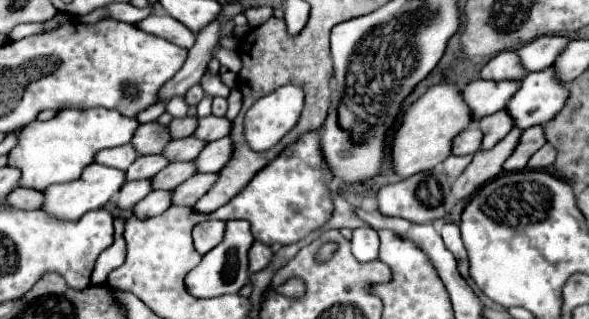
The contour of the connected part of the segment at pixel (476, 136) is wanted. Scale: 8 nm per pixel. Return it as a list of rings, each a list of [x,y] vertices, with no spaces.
[[[468,127],[466,131],[462,131],[452,145],[452,153],[454,155],[468,155],[468,153],[476,153],[480,149],[482,143],[482,133],[478,127]]]

